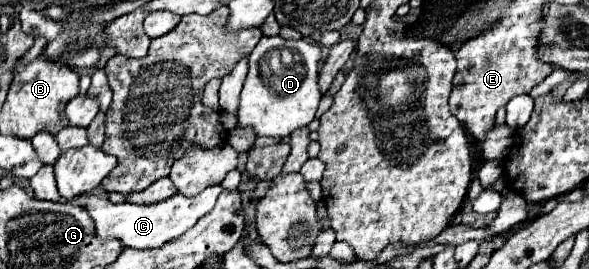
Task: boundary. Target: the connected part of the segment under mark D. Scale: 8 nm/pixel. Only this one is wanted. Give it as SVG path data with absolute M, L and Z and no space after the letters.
M262 37L248 57L248 75L240 93L238 125L254 127L258 137L288 137L294 129L306 127L318 109L318 61L320 47L308 39L290 41L276 37Z

